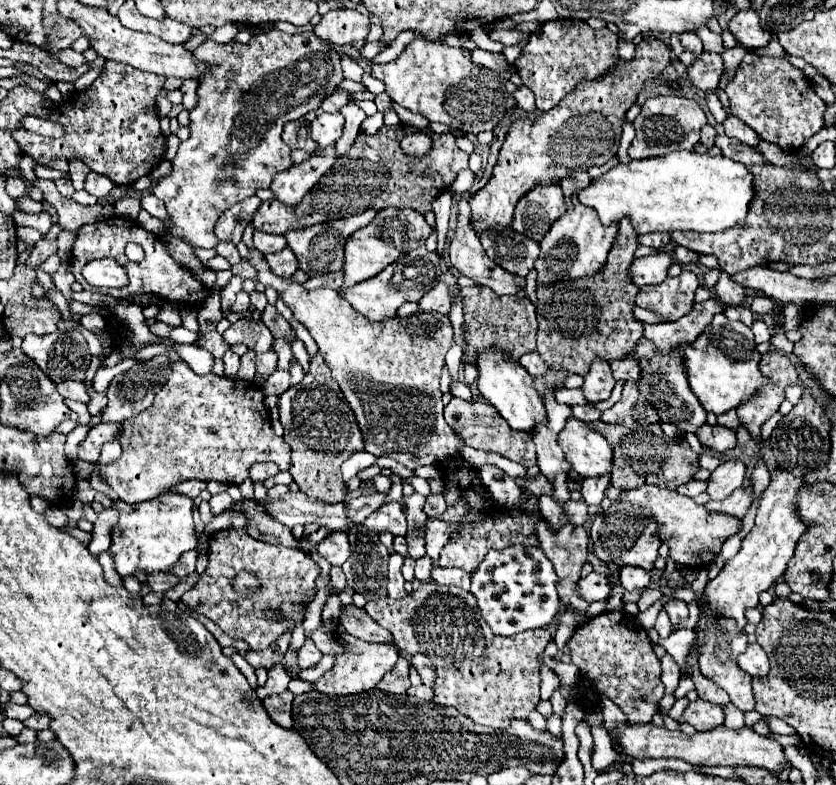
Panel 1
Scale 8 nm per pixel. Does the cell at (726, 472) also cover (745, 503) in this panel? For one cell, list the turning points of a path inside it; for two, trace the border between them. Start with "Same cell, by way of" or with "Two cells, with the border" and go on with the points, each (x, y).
Two cells, with the border (710, 500), (726, 499), (727, 497), (729, 497), (729, 495), (731, 495), (731, 493), (734, 493), (737, 489), (742, 488)

